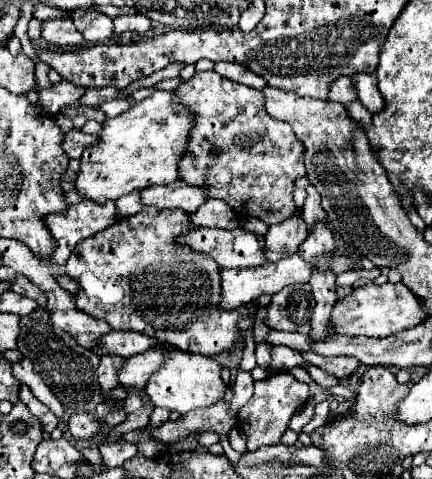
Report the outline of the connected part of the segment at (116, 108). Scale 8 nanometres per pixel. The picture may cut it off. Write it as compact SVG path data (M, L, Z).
M112 100L112 102L104 102L104 104L100 106L100 110L106 114L106 118L116 118L118 114L122 114L122 112L126 112L126 110L130 110L130 108L132 108L132 100L128 100L128 102Z

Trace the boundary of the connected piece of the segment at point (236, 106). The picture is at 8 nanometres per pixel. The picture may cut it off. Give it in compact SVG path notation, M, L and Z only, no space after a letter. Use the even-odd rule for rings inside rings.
M196 72L188 82L178 86L178 100L186 104L196 116L196 124L188 140L188 150L180 162L180 178L186 184L210 186L210 198L220 198L232 206L238 216L256 216L268 226L282 222L292 212L296 212L298 206L292 200L292 190L294 182L306 176L304 146L292 134L288 122L276 122L276 118L268 118L266 110L262 110L260 90L230 82L216 72Z

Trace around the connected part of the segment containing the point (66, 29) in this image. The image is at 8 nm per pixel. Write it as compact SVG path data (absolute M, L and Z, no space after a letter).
M48 20L42 22L42 38L62 50L80 48L84 44L82 34L76 30L72 20Z

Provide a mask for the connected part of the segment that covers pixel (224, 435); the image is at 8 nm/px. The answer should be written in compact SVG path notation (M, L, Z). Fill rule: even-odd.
M216 402L214 406L206 408L206 410L194 410L186 416L180 416L174 422L164 422L160 428L152 428L148 426L150 434L164 442L180 442L182 438L190 436L190 434L200 434L200 432L216 432L220 436L220 444L224 448L224 454L228 456L230 462L238 462L238 458L242 456L242 452L232 450L230 446L230 430L236 426L236 414L230 414L230 406L228 402Z

